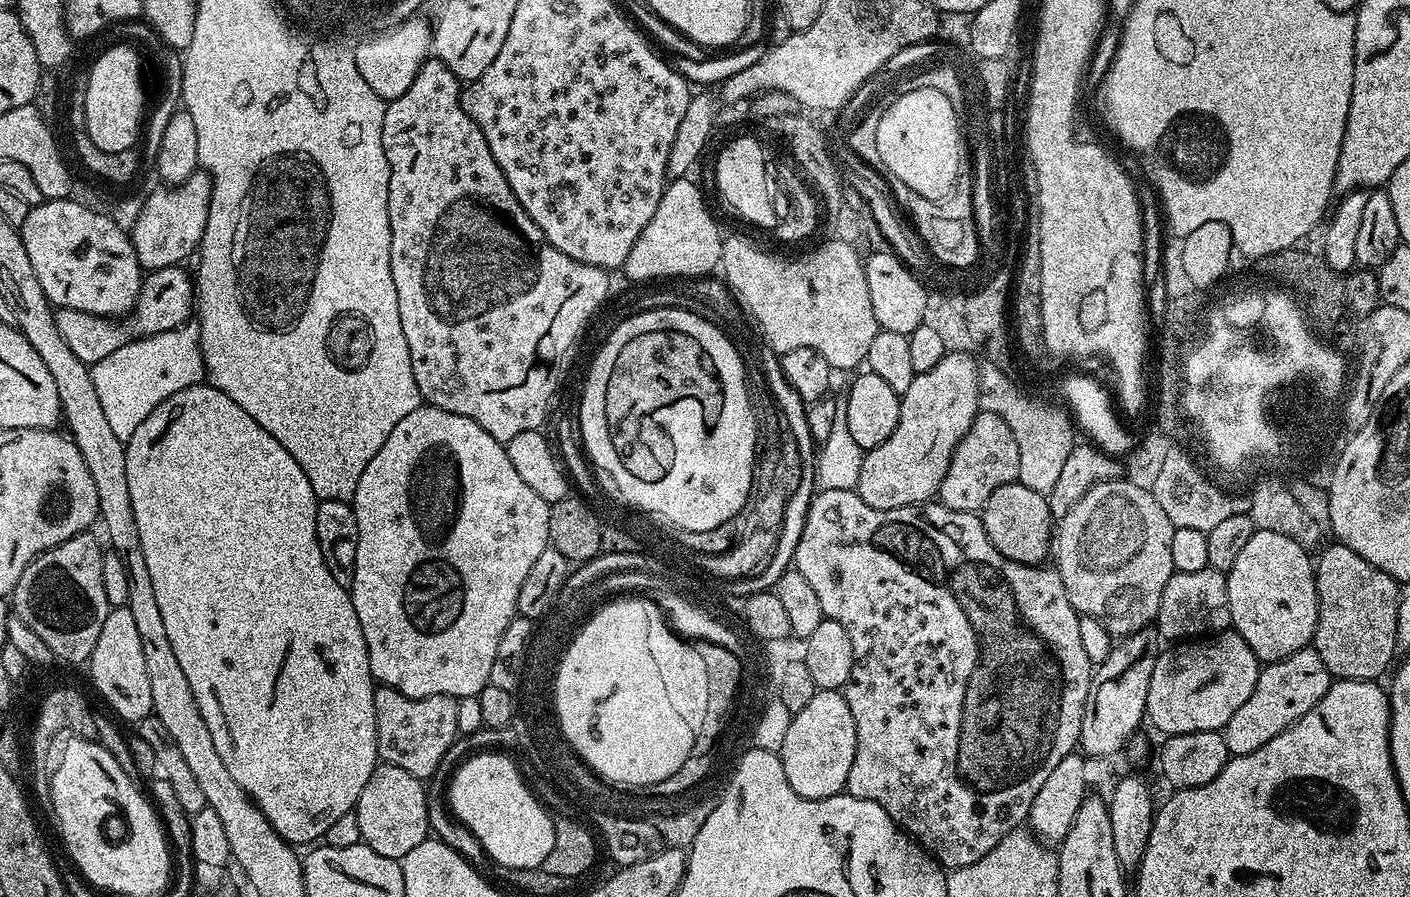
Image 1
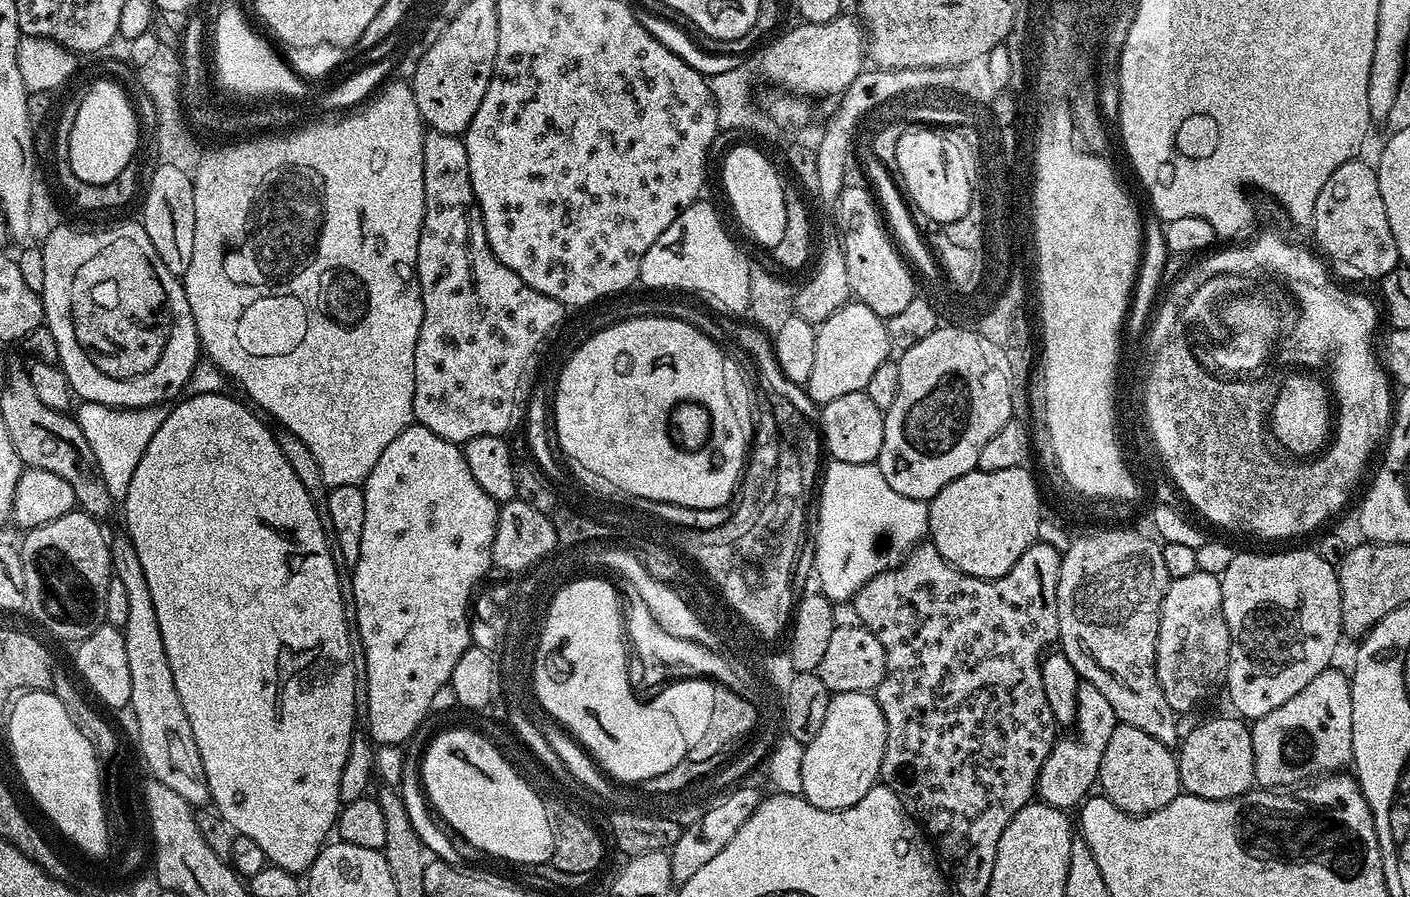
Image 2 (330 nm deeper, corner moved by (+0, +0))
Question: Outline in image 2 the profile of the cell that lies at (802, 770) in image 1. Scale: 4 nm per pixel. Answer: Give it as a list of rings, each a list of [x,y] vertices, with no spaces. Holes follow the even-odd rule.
[[[838,692],[829,699],[826,710],[826,722],[822,722],[822,730],[814,734],[809,744],[804,746],[802,754],[802,795],[814,806],[827,812],[840,812],[849,808],[871,790],[877,783],[882,754],[886,750],[886,718],[882,718],[882,710],[878,706],[875,695],[866,692]]]

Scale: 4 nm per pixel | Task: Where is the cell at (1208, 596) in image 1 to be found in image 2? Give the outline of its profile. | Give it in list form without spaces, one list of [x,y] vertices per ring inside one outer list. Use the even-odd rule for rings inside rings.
[[[1195,572],[1186,574],[1186,578],[1169,579],[1160,611],[1156,673],[1162,694],[1166,694],[1166,702],[1170,702],[1173,712],[1192,714],[1188,712],[1194,711],[1219,684],[1221,687],[1225,683],[1229,662],[1230,630],[1226,626],[1226,614],[1222,614],[1220,577],[1205,572]]]

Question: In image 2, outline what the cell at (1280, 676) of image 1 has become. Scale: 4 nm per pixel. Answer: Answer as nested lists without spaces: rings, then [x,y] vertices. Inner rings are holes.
[[[1327,668],[1290,702],[1270,710],[1251,725],[1256,784],[1269,790],[1292,790],[1313,778],[1336,774],[1352,764],[1352,682],[1347,671]]]

